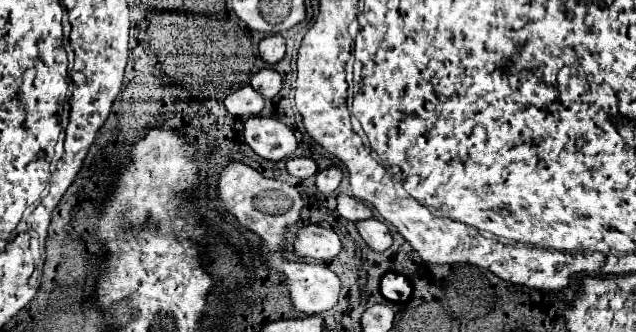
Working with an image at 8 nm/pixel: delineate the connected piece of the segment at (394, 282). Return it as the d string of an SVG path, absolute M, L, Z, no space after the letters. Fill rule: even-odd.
M389 271L389 273L385 273L385 275L381 277L381 295L383 295L387 301L405 303L405 301L401 301L401 285L403 285L401 277L403 277L403 275L393 273L393 271Z

